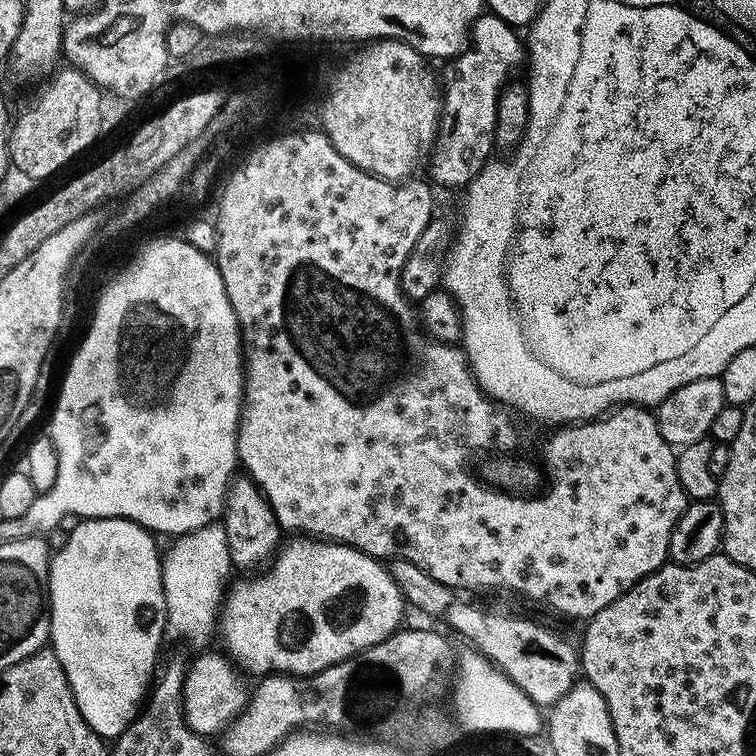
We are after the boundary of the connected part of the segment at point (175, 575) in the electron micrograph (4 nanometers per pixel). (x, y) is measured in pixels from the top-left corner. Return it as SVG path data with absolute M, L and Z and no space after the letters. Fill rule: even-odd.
M213 522L202 526L193 532L175 537L172 545L162 556L161 578L165 590L165 614L167 616L167 631L176 636L208 636L217 631L218 617L224 603L226 589L229 587L228 575L234 572L230 558L230 546L226 542L228 531L223 523Z

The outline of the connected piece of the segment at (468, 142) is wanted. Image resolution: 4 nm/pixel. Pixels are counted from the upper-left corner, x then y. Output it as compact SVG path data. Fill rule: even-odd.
M485 11L482 15L475 20L472 24L472 30L470 33L470 43L459 56L455 57L451 61L450 67L452 67L452 73L448 76L448 85L444 88L444 108L442 104L442 111L438 116L438 127L436 129L436 142L430 149L430 159L427 161L428 172L432 175L432 180L436 184L441 184L444 188L457 188L457 190L463 190L467 188L468 183L474 178L478 178L478 174L488 165L488 161L493 159L494 149L496 148L496 103L500 97L500 91L504 89L504 85L509 83L512 71L516 67L523 65L526 60L526 44L522 39L521 33L517 29L513 28L512 25L506 23L502 18L498 18L492 12Z

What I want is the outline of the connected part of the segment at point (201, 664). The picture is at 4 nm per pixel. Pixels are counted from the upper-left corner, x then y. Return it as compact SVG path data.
M223 651L204 652L194 657L184 674L184 717L190 730L205 738L223 733L250 703L250 688L244 685L244 679L245 673Z

